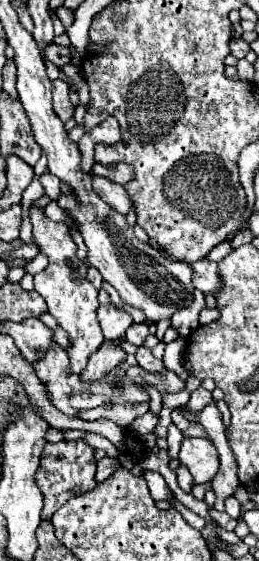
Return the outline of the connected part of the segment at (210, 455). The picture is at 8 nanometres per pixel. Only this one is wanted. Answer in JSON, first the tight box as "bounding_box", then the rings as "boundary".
{"bounding_box":[180,439,218,485],"boundary":[[[182,439],[180,461],[194,477],[194,485],[202,485],[214,479],[218,473],[218,451],[210,439]]]}

